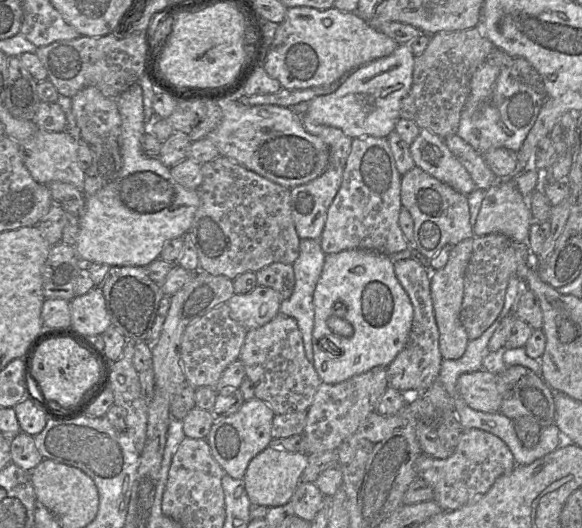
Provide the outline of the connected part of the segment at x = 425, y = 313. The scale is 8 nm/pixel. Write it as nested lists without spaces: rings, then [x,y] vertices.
[[[414,259],[395,261],[394,270],[412,303],[413,321],[405,346],[387,367],[387,380],[388,387],[410,398],[427,390],[438,379],[443,357],[439,349],[439,330],[431,297],[429,271]]]

